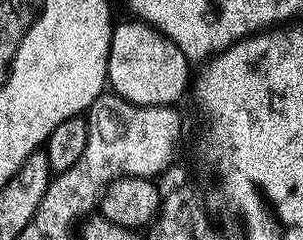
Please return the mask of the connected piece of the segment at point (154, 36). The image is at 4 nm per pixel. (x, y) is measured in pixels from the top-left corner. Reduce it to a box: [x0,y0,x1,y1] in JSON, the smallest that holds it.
[106,20,192,106]

